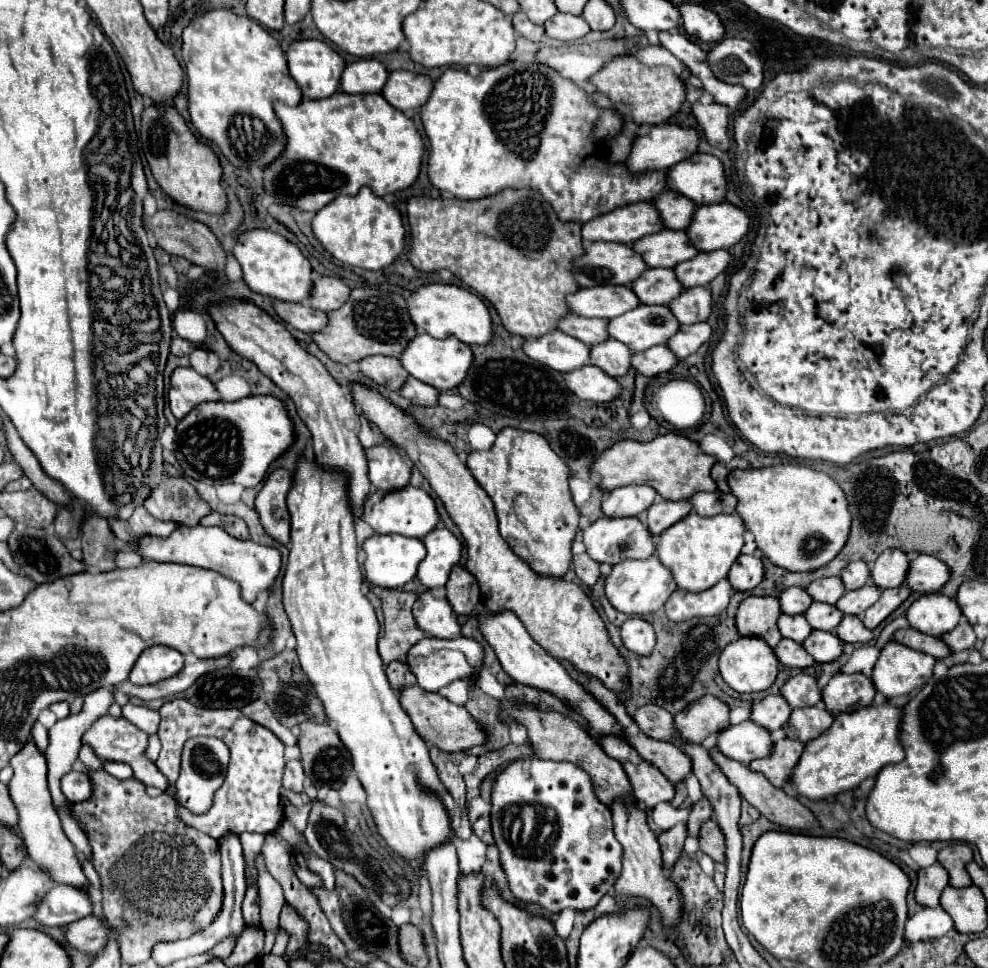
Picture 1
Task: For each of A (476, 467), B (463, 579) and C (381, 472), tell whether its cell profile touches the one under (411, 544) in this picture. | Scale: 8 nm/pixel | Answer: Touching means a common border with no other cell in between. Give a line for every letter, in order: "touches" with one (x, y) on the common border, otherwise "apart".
A: apart
B: apart
C: apart

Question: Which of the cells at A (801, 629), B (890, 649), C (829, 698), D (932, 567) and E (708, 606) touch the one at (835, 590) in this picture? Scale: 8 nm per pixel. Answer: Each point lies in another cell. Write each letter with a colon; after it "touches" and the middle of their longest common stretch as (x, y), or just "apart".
A: apart
B: apart
C: apart
D: apart
E: apart

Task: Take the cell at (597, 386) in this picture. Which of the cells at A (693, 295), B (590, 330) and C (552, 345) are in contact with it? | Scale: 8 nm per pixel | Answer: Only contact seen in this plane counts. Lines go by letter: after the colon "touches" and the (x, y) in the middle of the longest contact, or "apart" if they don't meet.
A: apart
B: apart
C: touches (576, 368)

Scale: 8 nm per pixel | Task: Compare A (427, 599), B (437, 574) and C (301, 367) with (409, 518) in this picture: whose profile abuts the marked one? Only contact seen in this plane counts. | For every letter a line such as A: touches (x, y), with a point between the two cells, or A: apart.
A: apart
B: touches (430, 531)
C: touches (362, 503)

